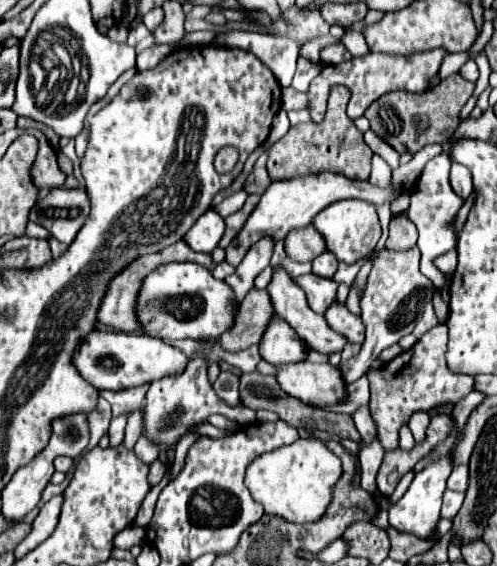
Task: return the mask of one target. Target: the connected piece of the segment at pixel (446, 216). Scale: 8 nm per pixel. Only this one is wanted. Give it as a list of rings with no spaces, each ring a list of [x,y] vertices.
[[[441,152],[439,156],[435,156],[433,160],[427,162],[421,178],[417,180],[417,184],[413,186],[413,194],[411,194],[411,208],[407,212],[409,220],[417,226],[418,240],[417,246],[421,250],[421,272],[439,288],[443,288],[443,298],[447,296],[447,284],[445,284],[445,276],[433,266],[433,258],[445,254],[456,247],[456,240],[451,228],[451,222],[455,218],[455,214],[459,212],[459,208],[463,206],[463,198],[459,198],[451,184],[449,184],[449,154]]]

